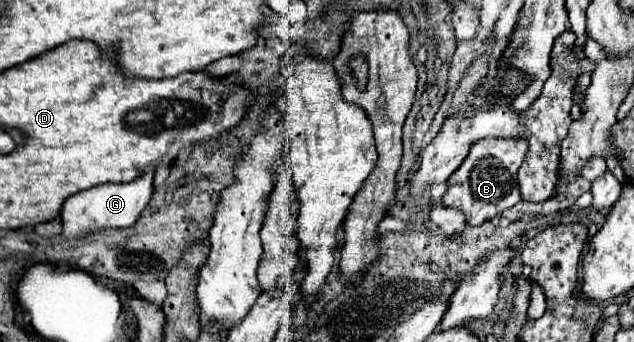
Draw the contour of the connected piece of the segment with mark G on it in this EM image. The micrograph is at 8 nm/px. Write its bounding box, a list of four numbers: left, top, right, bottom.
[61,175,153,239]

